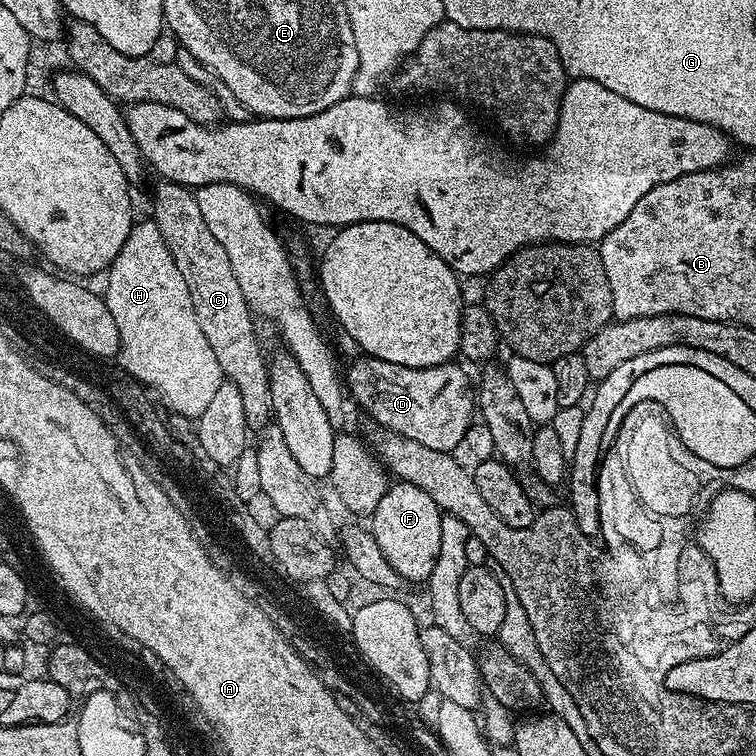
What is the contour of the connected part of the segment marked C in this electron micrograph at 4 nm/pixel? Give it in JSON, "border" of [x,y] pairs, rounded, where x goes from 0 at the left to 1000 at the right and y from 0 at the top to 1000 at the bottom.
{"border":[[[220,237],[210,242],[201,254],[200,290],[205,291],[209,304],[214,304],[214,315],[220,315],[220,325],[225,325],[230,352],[235,352],[246,372],[251,399],[257,399],[257,415],[262,415],[262,431],[267,431],[267,442],[272,442],[272,452],[278,452],[278,463],[283,463],[283,474],[288,474],[295,501],[315,511],[315,521],[320,521],[320,538],[329,567],[348,567],[360,556],[354,476],[339,446],[340,425],[328,407],[320,378],[315,378],[315,368],[310,368],[310,356],[304,353],[304,336],[299,336],[288,315],[283,315],[272,300],[258,253]]]}

